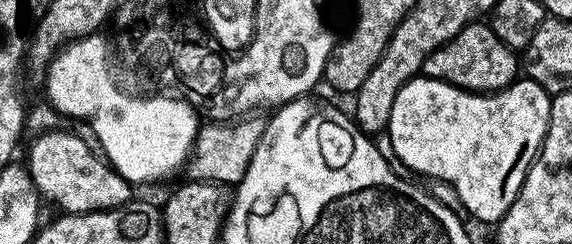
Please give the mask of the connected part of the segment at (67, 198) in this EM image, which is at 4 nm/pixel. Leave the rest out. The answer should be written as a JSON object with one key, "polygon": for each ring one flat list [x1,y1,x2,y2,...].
{"polygon":[[62,131,39,133,28,148,26,167,37,193,45,196,50,203,57,204,61,208,59,211,64,214,105,212,129,203,134,196,133,185,117,174,111,164,101,159,91,143,88,145,82,137]]}

